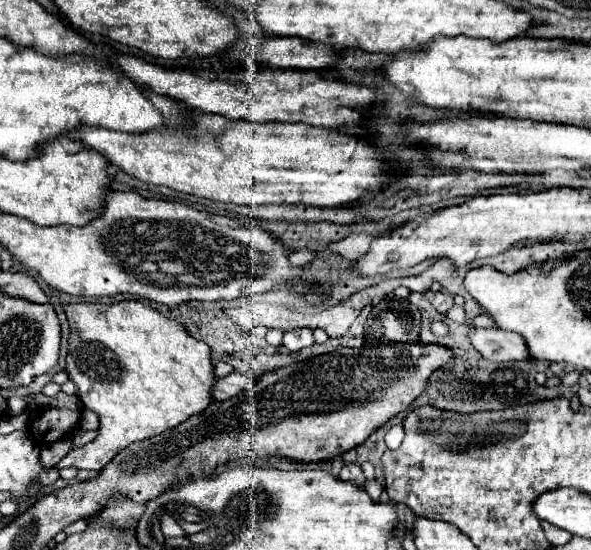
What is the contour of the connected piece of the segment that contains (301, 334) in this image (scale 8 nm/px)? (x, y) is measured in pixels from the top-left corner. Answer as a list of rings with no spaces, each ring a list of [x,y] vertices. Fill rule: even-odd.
[[[295,328],[295,330],[289,330],[285,332],[285,338],[283,338],[283,346],[289,350],[289,352],[299,352],[307,346],[313,344],[313,334],[309,328]]]

